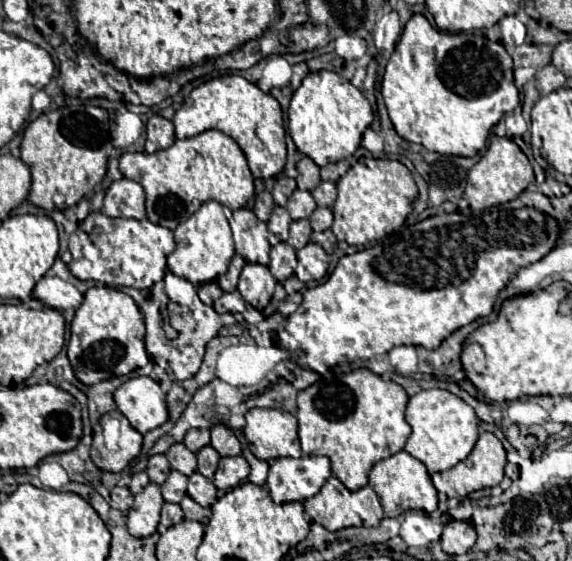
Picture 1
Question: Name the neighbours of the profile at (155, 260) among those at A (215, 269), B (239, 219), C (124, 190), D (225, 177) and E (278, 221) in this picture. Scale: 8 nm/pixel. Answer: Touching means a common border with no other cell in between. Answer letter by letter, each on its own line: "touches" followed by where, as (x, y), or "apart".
A: touches (172, 251)
B: apart
C: touches (120, 216)
D: touches (159, 224)
E: apart

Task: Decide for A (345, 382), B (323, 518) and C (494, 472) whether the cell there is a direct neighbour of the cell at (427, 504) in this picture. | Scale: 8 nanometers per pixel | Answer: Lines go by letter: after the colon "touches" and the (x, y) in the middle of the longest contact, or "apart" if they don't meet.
A: touches (378, 461)
B: touches (378, 499)
C: touches (434, 486)

